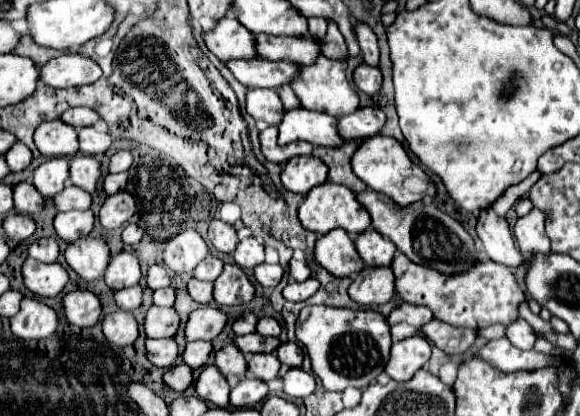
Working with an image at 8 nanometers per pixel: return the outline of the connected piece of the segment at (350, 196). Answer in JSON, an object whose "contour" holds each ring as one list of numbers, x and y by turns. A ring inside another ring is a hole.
{"contour":[[331,182,311,188,311,194,307,194,303,204,299,206,299,220,301,220,303,228,307,228,311,232,319,232,319,234,327,234,333,228,343,228,343,230,347,230,349,236,357,236,371,226,371,218,369,218,367,210,363,210,363,206,359,206,359,202,355,202,355,194,349,188,331,184]]}

